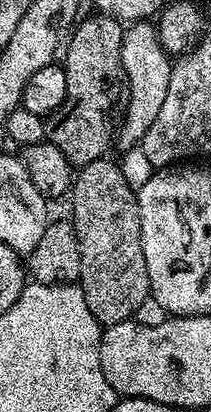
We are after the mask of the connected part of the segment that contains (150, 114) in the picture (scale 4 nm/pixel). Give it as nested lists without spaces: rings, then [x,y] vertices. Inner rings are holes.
[[[135,21],[124,30],[121,59],[127,77],[127,111],[119,125],[117,143],[120,148],[126,149],[140,146],[145,133],[149,133],[149,125],[157,121],[157,113],[161,113],[161,105],[165,102],[165,93],[169,93],[173,59],[159,40],[156,24],[151,21]]]

